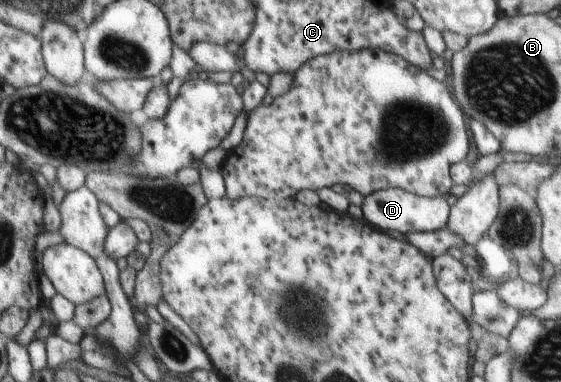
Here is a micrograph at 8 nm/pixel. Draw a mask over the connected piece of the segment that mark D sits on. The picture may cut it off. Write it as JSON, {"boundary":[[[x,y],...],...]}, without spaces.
{"boundary":[[[390,187],[386,190],[379,190],[364,197],[361,209],[363,210],[363,219],[370,225],[374,226],[380,231],[394,231],[401,235],[408,235],[415,232],[434,232],[446,228],[449,219],[449,212],[451,207],[448,205],[447,196],[440,195],[439,197],[423,197],[407,190]]]}

